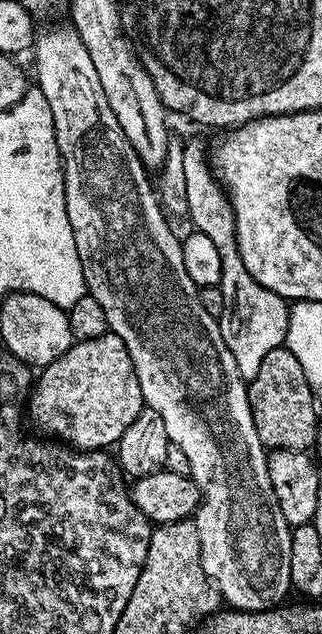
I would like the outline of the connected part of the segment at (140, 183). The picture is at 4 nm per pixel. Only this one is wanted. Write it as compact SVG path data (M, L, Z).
M72 27L49 29L42 37L40 34L36 38L36 53L37 81L35 81L35 85L47 99L47 107L51 107L51 119L55 127L57 150L61 156L61 168L65 170L67 219L71 223L71 231L75 235L75 247L79 251L79 259L85 276L85 287L88 296L93 297L95 303L99 303L99 307L103 307L103 315L107 315L109 332L119 335L123 339L123 343L127 343L127 351L131 355L131 363L135 367L135 375L139 379L139 387L143 391L146 406L160 415L163 419L163 427L167 427L170 445L178 445L186 455L187 462L190 463L189 476L193 478L193 482L197 484L201 492L201 506L196 511L195 520L201 540L203 571L209 576L213 588L221 594L222 602L228 608L242 609L245 613L262 613L265 609L280 606L281 600L291 593L291 526L287 523L287 519L283 519L283 511L279 511L279 503L275 499L275 491L271 487L269 458L265 445L257 434L255 419L251 415L246 378L239 375L235 355L231 355L231 351L223 339L219 321L212 318L203 309L201 290L195 283L191 283L191 275L187 275L186 269L183 268L182 238L173 234L173 229L169 226L168 221L170 218L159 200L158 190L155 188L154 182L153 185L149 182L148 175L150 174L147 172L147 168L128 141L114 111L111 111L111 105L107 103L107 95L103 95L103 86L99 83L95 63L91 63L91 55L87 55L87 47L83 47L83 39Z

